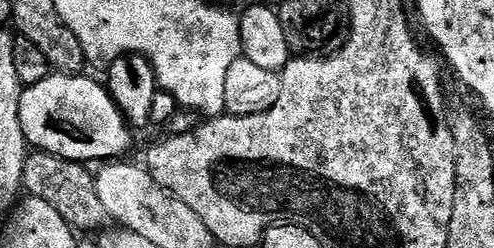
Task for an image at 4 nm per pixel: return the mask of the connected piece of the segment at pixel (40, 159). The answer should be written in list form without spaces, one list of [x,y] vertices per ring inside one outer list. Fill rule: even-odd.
[[[48,152],[29,154],[23,167],[23,188],[31,197],[47,201],[62,215],[73,230],[82,232],[101,230],[109,222],[106,207],[97,193],[95,174],[83,164],[70,162]]]

